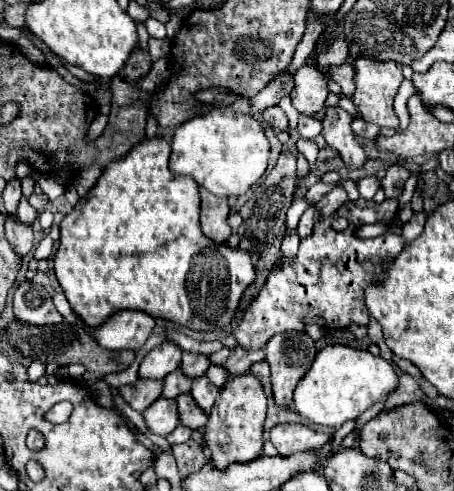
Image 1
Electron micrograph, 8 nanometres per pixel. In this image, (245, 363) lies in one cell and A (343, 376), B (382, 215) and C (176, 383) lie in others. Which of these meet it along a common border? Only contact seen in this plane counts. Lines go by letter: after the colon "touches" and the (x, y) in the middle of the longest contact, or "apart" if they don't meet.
A: apart
B: touches (250, 349)
C: apart

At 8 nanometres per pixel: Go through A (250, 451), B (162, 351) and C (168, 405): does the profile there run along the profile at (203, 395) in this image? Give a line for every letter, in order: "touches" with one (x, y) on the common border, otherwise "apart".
A: touches (214, 402)
B: apart
C: apart

